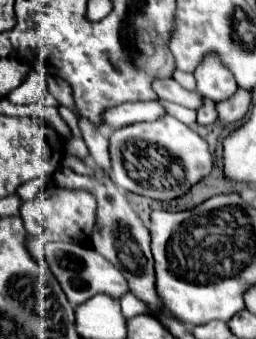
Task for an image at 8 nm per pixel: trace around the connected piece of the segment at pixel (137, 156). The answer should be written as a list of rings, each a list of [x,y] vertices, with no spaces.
[[[164,116],[156,122],[130,124],[112,132],[110,158],[118,188],[162,202],[184,196],[194,184],[204,180],[214,166],[206,140],[172,116]]]

